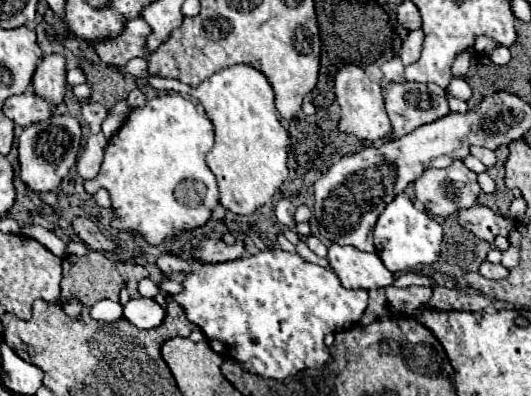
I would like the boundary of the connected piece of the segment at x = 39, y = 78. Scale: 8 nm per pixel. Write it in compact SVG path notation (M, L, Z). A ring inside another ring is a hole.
M60 54L44 56L32 76L36 96L42 96L50 106L58 106L66 92L66 60Z

